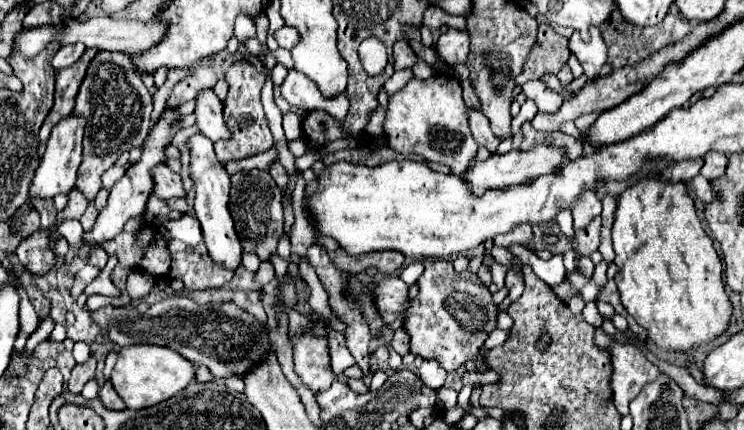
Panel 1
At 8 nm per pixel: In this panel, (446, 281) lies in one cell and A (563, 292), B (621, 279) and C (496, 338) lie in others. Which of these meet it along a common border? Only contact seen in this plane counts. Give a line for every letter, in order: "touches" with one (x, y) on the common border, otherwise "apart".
A: apart
B: apart
C: touches (486, 338)

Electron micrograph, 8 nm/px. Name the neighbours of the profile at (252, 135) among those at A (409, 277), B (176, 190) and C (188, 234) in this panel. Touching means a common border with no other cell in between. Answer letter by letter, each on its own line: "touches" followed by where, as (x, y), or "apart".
A: apart
B: apart
C: apart

